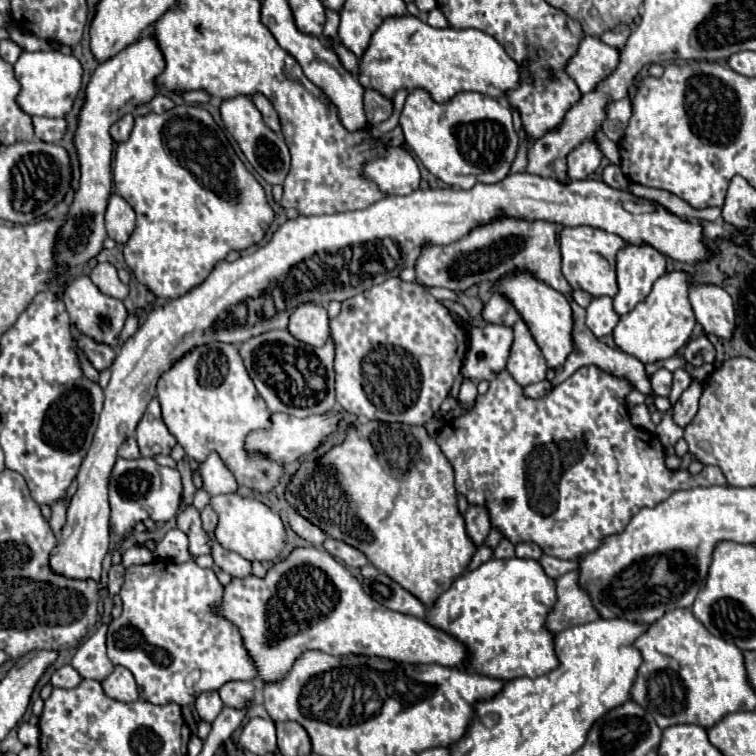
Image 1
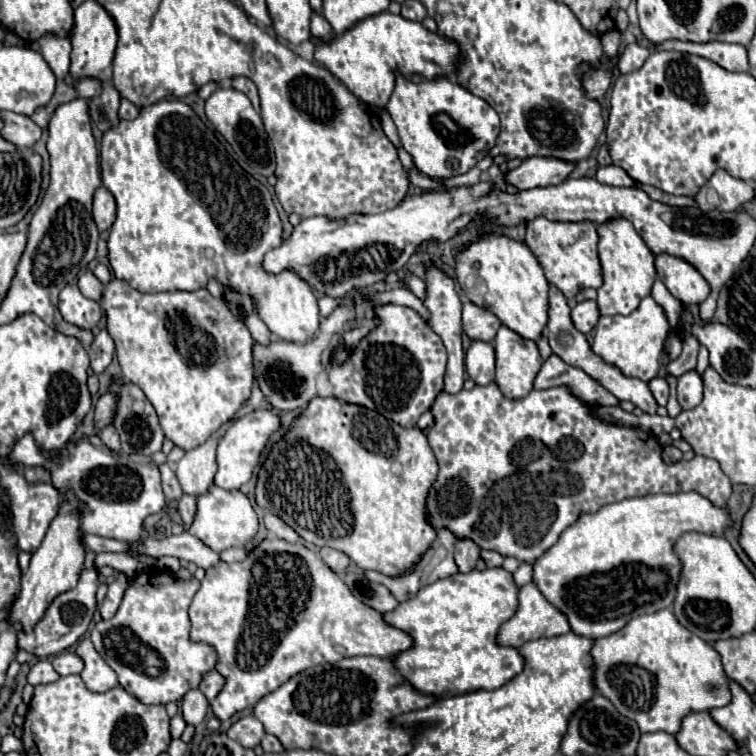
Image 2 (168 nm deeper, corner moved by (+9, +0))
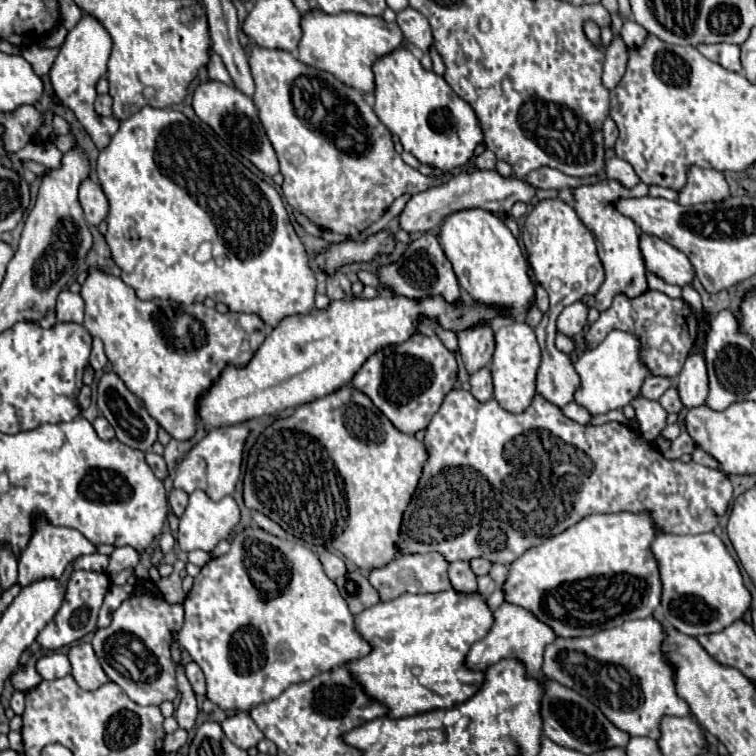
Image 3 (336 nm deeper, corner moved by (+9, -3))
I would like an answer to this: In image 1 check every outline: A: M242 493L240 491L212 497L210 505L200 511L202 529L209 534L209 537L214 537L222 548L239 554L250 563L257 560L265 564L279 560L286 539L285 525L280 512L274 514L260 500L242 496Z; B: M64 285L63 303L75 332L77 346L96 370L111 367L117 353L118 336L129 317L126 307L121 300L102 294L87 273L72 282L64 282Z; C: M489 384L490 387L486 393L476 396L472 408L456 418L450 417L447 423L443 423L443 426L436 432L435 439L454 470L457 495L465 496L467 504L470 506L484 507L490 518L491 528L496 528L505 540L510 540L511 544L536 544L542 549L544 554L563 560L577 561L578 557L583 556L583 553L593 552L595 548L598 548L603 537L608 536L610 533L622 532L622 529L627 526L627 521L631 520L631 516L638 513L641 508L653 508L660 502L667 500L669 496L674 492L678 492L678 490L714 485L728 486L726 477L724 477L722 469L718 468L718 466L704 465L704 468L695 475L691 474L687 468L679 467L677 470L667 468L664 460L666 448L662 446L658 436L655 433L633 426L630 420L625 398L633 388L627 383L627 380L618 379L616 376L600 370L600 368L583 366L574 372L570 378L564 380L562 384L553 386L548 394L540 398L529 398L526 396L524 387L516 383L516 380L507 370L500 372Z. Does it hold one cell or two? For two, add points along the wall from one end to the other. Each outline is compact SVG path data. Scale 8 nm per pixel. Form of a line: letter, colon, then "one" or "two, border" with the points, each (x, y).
A: two, border (208, 505), (217, 516), (212, 532), (213, 536)
B: two, border (75, 332), (78, 330), (101, 343), (108, 343), (116, 348)
C: one

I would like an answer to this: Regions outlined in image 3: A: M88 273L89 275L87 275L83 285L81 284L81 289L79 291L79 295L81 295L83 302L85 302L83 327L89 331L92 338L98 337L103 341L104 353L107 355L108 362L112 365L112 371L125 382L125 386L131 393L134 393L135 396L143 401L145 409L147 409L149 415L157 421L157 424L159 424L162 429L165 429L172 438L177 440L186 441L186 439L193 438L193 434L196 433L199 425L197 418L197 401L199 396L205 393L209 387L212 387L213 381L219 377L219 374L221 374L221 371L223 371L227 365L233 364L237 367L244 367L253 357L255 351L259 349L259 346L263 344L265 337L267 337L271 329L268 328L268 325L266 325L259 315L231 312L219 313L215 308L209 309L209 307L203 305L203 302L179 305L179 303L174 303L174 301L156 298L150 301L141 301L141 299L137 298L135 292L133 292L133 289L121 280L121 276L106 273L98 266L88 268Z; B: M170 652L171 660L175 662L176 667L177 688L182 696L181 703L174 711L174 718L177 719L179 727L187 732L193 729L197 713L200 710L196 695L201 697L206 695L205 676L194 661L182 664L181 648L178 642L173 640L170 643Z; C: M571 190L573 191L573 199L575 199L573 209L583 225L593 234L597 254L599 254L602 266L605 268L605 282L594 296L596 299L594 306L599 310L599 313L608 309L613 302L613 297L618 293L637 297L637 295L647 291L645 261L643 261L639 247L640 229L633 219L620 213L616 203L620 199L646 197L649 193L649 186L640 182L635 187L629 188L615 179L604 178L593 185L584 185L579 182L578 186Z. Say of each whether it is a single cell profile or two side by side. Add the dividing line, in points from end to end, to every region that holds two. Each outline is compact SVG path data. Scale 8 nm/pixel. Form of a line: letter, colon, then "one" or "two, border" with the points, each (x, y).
A: one
B: two, border (184, 664), (183, 672), (185, 678), (195, 695)
C: one

